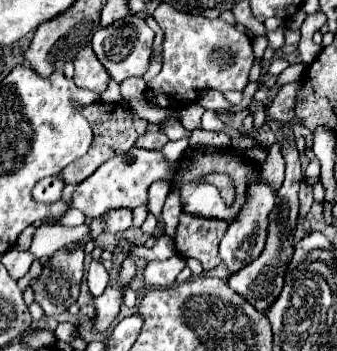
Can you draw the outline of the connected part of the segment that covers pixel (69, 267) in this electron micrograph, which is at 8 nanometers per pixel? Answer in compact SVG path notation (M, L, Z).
M63 248L55 252L47 266L43 266L33 292L35 302L41 304L47 316L63 314L73 302L77 302L85 276L83 258L85 256L81 248L75 248L71 252Z

